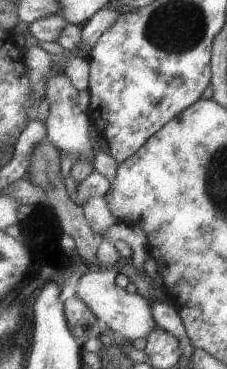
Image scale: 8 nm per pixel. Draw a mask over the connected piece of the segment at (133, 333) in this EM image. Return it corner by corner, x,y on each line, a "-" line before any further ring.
119,259
111,269
98,269
88,271
78,276
73,294
77,299
82,299
87,309
99,320
104,328
116,332
129,342
133,339
147,339
147,335
156,327
151,317
151,298
142,297
140,294
130,294
125,289
117,287
113,280
119,268
128,263
128,259

